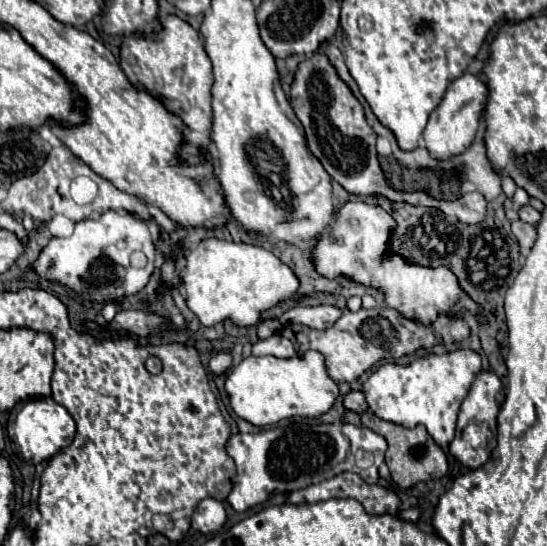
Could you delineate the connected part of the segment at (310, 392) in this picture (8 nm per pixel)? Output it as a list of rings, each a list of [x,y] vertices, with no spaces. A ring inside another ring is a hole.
[[[307,350],[305,356],[277,358],[277,356],[249,356],[237,364],[225,380],[225,390],[231,400],[231,408],[243,420],[255,426],[269,426],[291,416],[319,418],[329,412],[339,396],[337,384],[331,380],[325,368],[325,358],[317,350]]]

